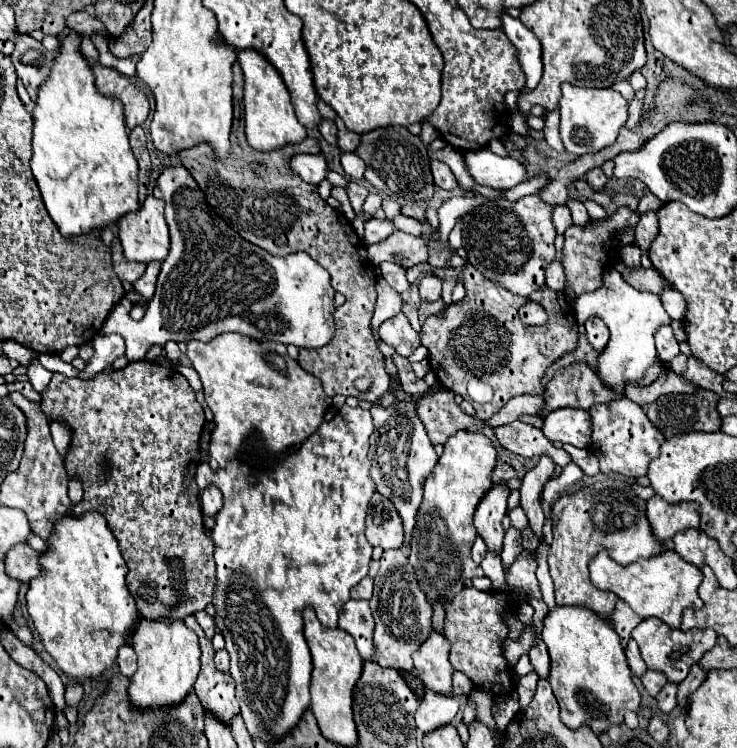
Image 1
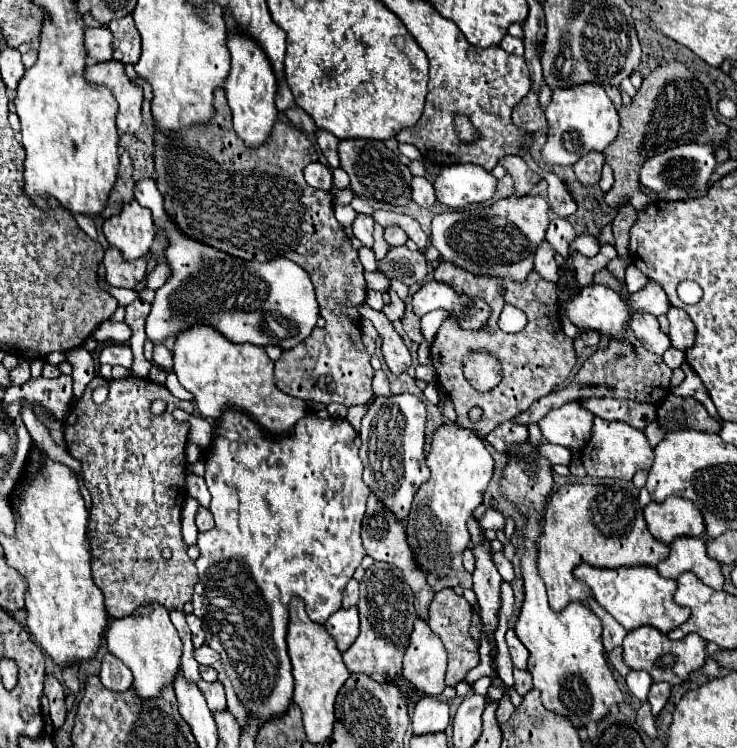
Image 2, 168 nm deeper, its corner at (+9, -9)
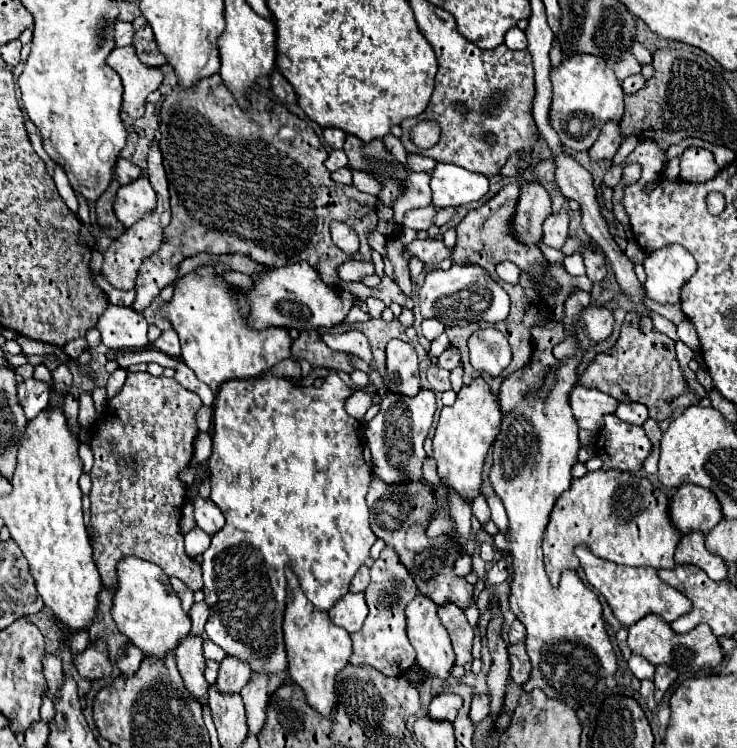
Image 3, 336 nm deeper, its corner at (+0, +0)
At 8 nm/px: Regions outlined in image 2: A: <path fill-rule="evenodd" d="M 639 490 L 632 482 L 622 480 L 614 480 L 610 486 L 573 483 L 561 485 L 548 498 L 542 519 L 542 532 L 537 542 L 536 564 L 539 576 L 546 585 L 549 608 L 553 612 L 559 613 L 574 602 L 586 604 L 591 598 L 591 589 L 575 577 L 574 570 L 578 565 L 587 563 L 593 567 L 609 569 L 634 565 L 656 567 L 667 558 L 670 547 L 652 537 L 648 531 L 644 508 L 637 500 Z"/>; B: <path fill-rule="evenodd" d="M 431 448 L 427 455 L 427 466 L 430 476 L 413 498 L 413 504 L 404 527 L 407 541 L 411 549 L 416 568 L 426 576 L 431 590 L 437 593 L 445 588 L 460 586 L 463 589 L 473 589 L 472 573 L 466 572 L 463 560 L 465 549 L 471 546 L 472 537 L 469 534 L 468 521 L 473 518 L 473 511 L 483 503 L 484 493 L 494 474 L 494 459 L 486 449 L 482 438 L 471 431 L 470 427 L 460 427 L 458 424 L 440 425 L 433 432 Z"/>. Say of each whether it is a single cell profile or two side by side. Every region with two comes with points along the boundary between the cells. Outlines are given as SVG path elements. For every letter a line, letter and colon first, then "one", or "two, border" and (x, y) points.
A: one
B: one

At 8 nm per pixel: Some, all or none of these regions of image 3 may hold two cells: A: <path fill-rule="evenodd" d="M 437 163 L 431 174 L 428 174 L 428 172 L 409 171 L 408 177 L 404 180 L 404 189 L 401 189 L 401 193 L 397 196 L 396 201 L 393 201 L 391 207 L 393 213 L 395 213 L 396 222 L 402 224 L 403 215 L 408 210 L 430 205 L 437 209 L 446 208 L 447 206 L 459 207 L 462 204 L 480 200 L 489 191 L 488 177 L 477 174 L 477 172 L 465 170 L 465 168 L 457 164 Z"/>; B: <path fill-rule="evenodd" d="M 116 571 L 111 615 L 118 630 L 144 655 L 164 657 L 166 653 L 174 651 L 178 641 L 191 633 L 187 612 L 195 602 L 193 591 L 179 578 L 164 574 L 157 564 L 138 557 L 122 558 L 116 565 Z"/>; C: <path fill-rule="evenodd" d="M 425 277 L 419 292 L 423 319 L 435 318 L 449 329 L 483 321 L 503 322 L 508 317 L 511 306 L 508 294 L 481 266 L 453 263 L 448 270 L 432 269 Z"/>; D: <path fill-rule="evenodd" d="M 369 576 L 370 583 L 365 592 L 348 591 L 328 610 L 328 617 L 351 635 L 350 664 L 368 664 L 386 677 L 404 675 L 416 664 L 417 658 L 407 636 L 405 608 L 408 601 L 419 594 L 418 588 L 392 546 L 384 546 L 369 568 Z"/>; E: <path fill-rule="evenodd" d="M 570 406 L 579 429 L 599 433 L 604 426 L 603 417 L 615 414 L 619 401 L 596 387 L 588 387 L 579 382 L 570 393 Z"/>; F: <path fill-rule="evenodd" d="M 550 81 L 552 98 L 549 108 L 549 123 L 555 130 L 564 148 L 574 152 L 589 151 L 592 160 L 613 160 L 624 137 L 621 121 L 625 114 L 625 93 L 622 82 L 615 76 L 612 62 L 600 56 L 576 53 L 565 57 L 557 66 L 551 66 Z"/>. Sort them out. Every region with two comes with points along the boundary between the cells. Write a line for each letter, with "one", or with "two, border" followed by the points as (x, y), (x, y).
A: two, border (430, 174), (428, 183), (431, 189), (431, 204)
B: two, border (169, 577), (169, 584), (174, 590), (181, 607), (186, 612)
C: one
D: two, border (363, 592), (368, 611), (362, 624), (351, 635)
E: one
F: two, border (620, 121), (612, 118), (608, 119), (600, 128), (596, 139), (588, 148), (589, 150)

